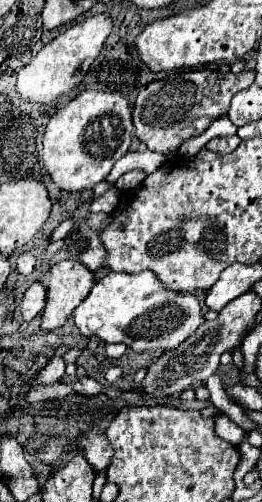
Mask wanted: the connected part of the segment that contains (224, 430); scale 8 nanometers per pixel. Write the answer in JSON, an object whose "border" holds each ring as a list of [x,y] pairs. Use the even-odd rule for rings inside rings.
{"border":[[[224,413],[216,416],[216,434],[220,434],[220,438],[232,442],[234,446],[242,444],[244,436],[246,436],[246,432],[238,424],[234,424]]]}

